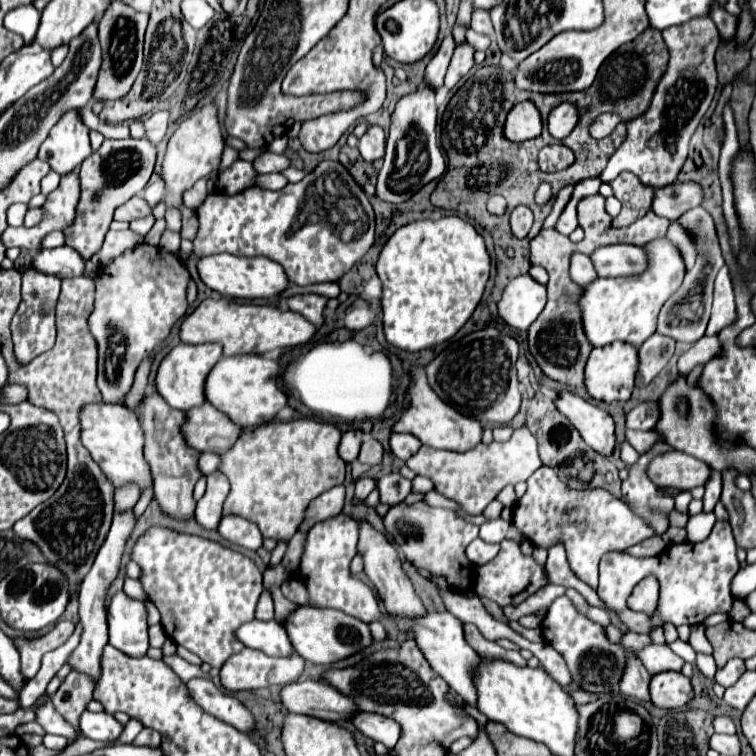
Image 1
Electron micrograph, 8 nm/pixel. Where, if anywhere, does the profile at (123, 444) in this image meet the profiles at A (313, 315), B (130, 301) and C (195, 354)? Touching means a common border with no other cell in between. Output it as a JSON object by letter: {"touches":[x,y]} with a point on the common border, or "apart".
{"A":"apart","B":{"touches":[112,402]},"C":"apart"}

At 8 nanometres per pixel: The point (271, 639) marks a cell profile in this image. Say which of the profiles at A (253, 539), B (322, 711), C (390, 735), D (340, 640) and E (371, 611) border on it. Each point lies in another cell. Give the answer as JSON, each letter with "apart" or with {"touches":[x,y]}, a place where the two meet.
{"A":"apart","B":"apart","C":"apart","D":{"touches":[287,636]},"E":"apart"}

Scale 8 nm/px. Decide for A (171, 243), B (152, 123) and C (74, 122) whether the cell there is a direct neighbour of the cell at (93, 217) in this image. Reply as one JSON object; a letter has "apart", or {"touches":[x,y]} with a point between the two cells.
{"A":"apart","B":{"touches":[150,140]},"C":{"touches":[83,160]}}

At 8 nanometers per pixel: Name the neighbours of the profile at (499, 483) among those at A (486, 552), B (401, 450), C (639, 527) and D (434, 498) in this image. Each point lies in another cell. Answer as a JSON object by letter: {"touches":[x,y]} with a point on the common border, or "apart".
{"A":"apart","B":{"touches":[413,454]},"C":{"touches":[533,473]},"D":{"touches":[449,498]}}

